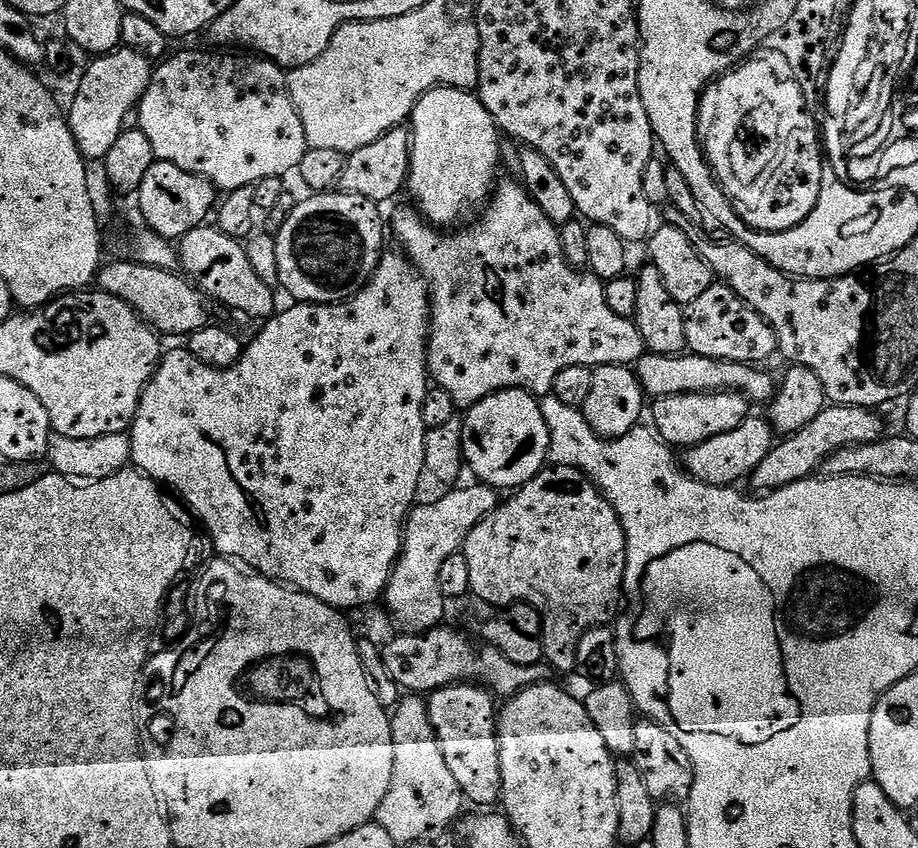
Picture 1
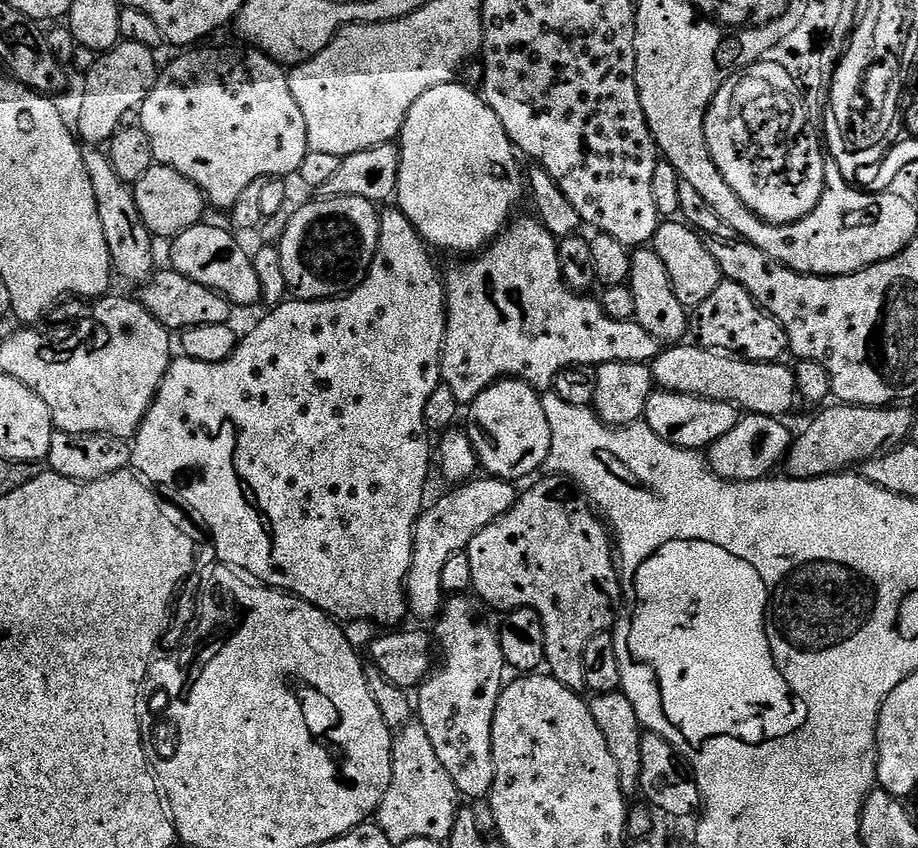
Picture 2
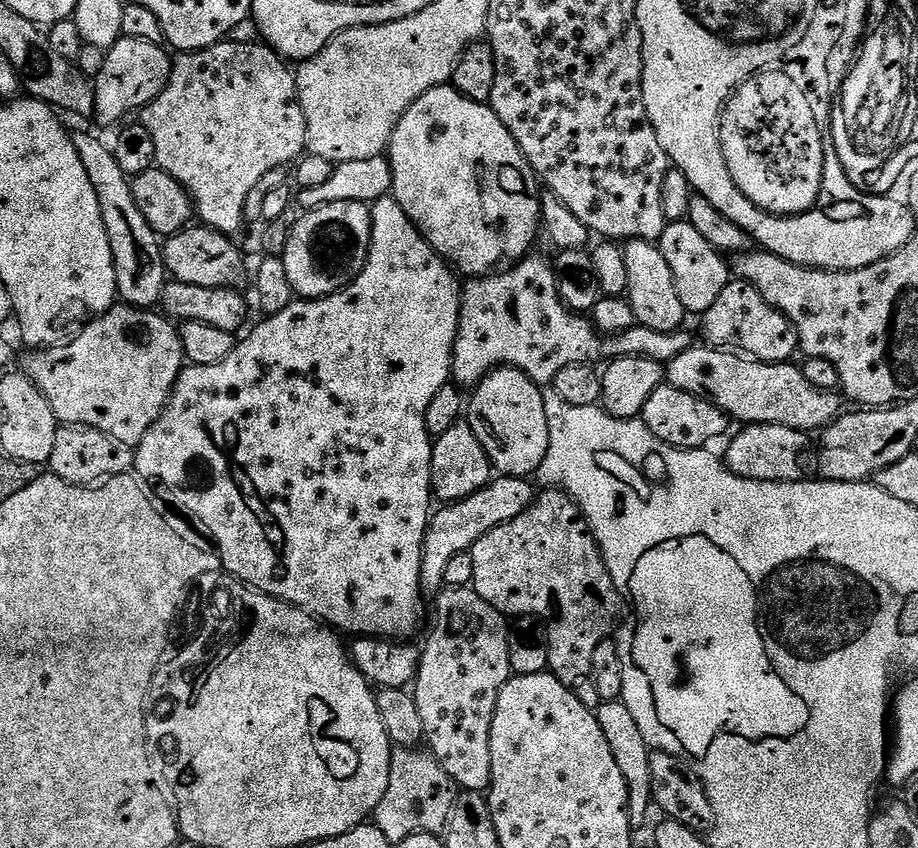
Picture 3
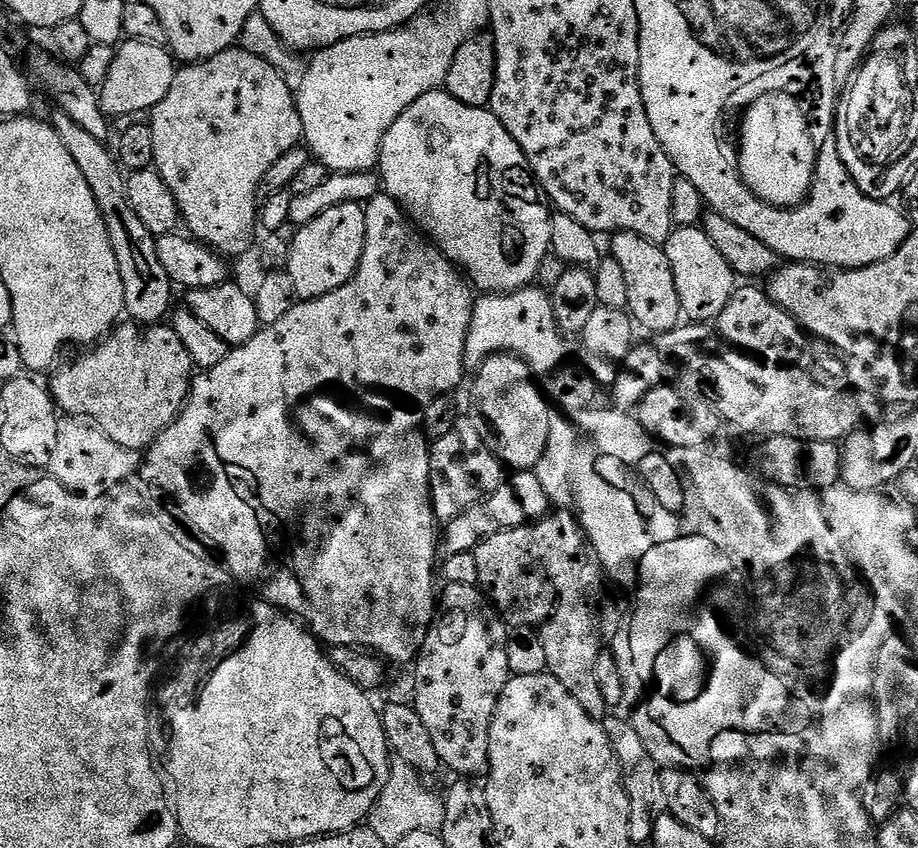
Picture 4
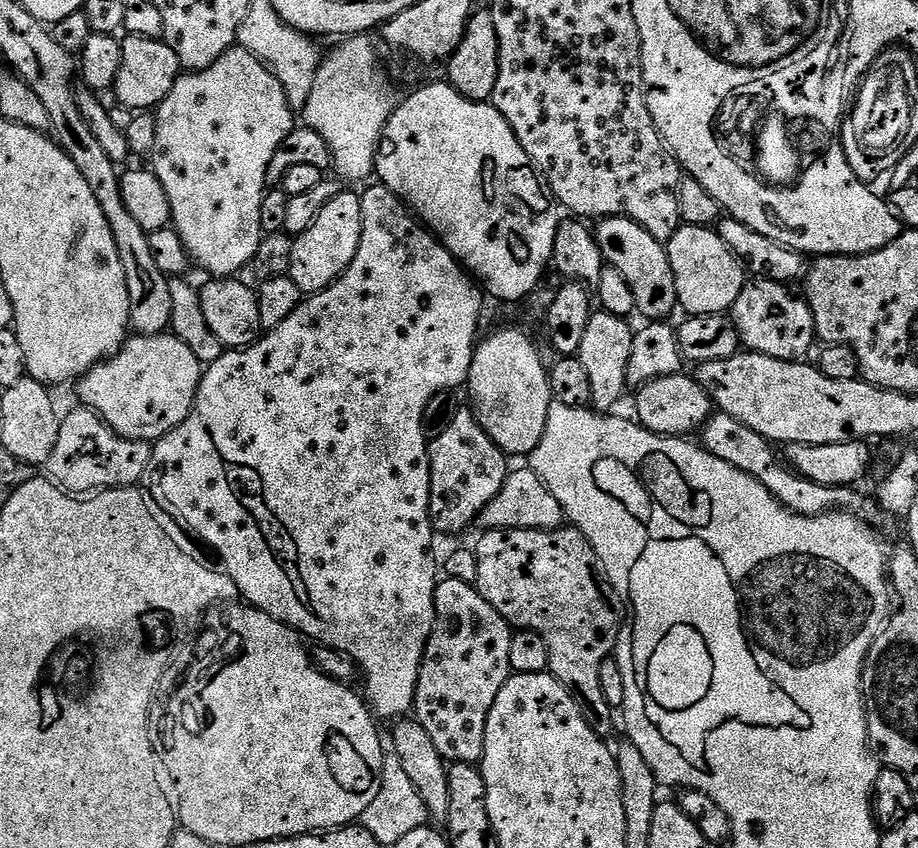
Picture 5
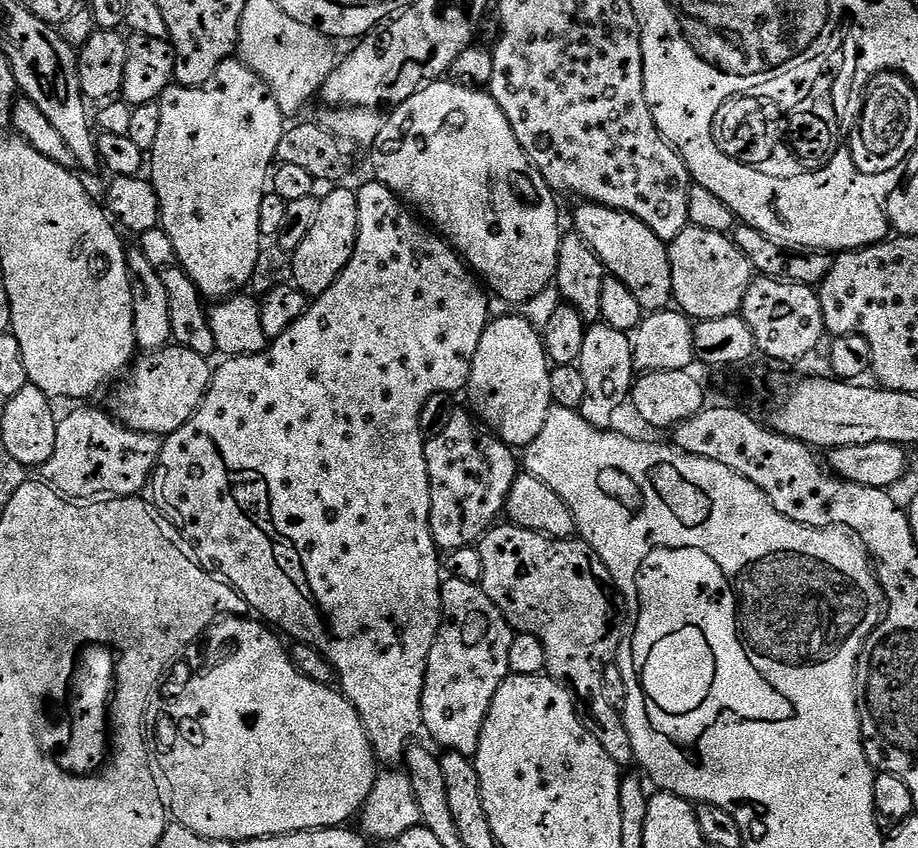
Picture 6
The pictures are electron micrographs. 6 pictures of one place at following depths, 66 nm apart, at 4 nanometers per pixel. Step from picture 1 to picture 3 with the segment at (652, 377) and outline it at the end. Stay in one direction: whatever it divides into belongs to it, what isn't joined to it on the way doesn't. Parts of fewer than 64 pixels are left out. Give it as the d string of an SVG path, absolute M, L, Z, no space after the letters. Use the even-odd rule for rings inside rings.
M693 346L682 350L678 358L667 364L666 384L674 390L682 390L686 394L709 400L733 421L741 420L739 423L744 426L773 424L790 426L809 434L819 433L841 415L841 397L835 391L823 392L820 388L810 386L803 371L794 365L792 362L764 364L760 360L745 360L734 352Z

